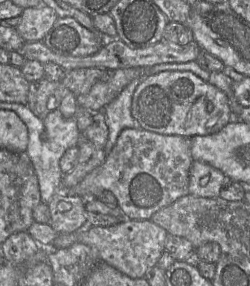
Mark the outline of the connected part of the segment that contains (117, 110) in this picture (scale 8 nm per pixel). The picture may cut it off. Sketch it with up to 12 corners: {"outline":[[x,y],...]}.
{"outline":[[141,79],[129,83],[104,107],[109,134],[106,156],[124,129],[137,129],[131,113]]}

